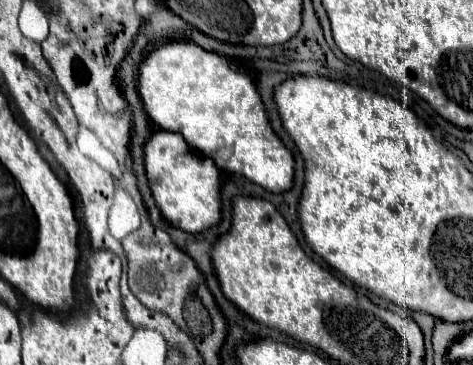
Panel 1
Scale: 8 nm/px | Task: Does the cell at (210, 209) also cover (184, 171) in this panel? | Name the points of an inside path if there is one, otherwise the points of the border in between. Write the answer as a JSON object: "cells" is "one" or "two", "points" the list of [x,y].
{"cells":"one","points":[[194,202],[189,186]]}

